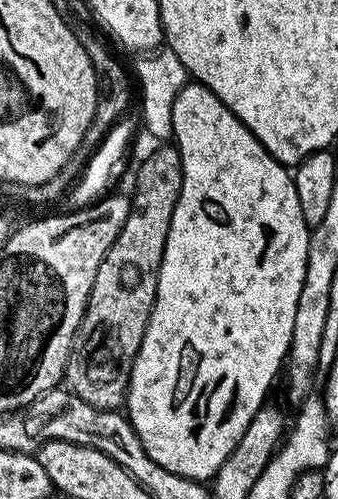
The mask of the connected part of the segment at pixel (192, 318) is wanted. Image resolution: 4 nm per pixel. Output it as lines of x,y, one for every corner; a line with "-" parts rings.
189,83
180,92
178,99
174,99
172,137
175,148
180,151
182,191
178,195
174,215
170,219
170,231
166,235
166,247
156,288
156,302
130,375
126,416
134,427
146,455
150,455
154,463
158,463
166,471
188,477
191,481
204,483
215,478
222,463
226,463
226,459
242,439
246,427
250,427
254,415
260,406
265,404
267,397
264,396
267,395
276,372
279,374
285,364
291,347
299,293
306,279
310,226
302,219
302,207
298,207
298,191
293,174
269,155
260,140
221,103
218,95
214,95
206,86

